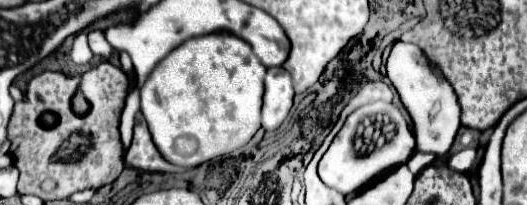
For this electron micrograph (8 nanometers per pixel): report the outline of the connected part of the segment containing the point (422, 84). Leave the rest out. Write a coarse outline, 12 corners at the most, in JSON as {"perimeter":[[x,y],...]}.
{"perimeter":[[402,41],[386,63],[416,149],[446,155],[460,129],[450,83]]}

